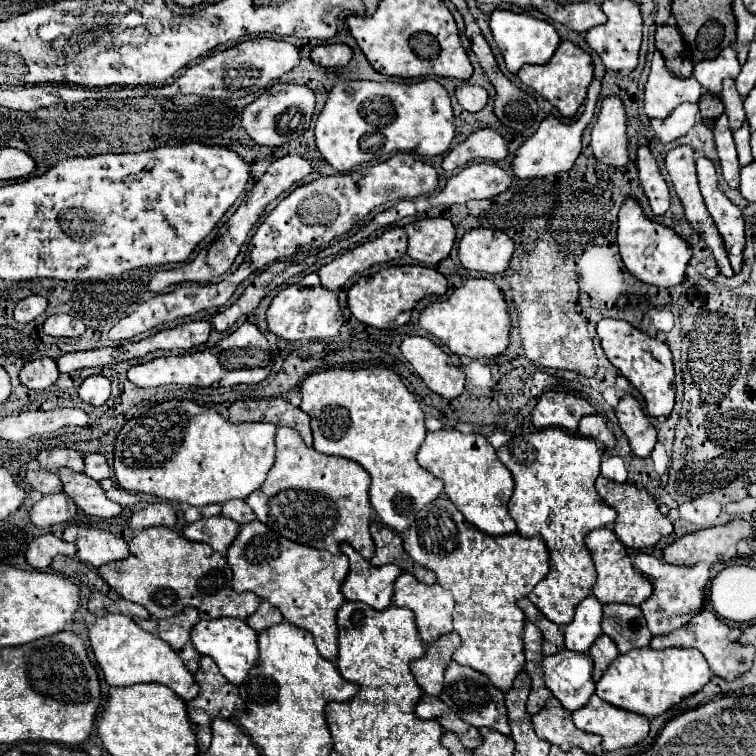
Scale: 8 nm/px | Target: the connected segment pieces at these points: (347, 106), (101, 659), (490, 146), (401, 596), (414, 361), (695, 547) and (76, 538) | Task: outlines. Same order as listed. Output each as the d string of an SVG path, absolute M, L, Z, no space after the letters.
M434 79L418 83L396 81L344 81L332 87L322 113L316 119L316 147L322 157L340 173L350 171L354 165L378 161L396 151L416 153L420 157L444 155L454 137L454 115L450 107L448 91Z
M112 613L98 617L98 621L90 625L90 645L98 665L102 667L104 679L112 687L128 687L136 683L160 683L170 687L184 701L192 701L192 697L196 697L196 693L200 691L194 675L186 669L184 661L176 657L176 651L166 641L160 641L158 637L152 637L152 633L140 629L140 625L136 625L126 615Z
M478 129L466 141L458 143L454 149L446 153L442 167L446 171L454 171L458 167L464 167L470 159L500 161L506 155L508 155L508 149L500 133L496 133L494 129Z
M402 573L402 575L396 579L396 583L394 583L392 603L394 603L396 607L408 607L408 609L414 611L418 631L420 631L422 641L424 641L426 645L432 645L432 643L438 641L442 635L448 635L448 633L454 631L454 625L452 625L454 597L452 597L452 593L448 593L446 589L442 589L438 583L436 583L436 585L426 585L426 583L420 583L414 575Z
M406 337L400 351L430 391L446 399L460 397L464 391L464 373L450 365L450 357L436 343L426 337Z
M734 519L726 525L702 529L676 539L664 549L666 563L672 565L696 565L700 561L730 563L736 557L736 543L752 535L752 525L742 519Z
M70 525L64 531L64 541L74 543L78 547L78 559L94 567L128 557L128 543L122 537L102 529Z

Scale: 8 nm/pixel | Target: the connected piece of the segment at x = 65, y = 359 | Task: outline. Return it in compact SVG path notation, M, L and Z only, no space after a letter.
M106 347L106 349L92 349L92 351L76 351L76 353L68 353L62 355L56 363L58 363L58 371L60 373L70 373L76 369L84 369L84 367L98 367L98 365L108 365L112 361L116 361L112 357L114 349Z

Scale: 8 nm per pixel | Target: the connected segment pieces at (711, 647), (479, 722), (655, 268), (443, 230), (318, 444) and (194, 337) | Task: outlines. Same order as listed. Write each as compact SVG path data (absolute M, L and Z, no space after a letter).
M702 609L700 613L696 613L696 615L692 617L692 621L690 621L686 627L674 631L674 633L668 633L668 635L652 637L650 647L656 649L656 651L668 649L668 647L698 649L698 651L706 657L706 661L708 661L708 665L710 665L710 669L712 669L714 675L722 677L724 681L734 681L738 675L746 673L746 671L752 667L754 647L750 647L750 645L744 647L744 645L740 645L740 643L730 641L730 639L728 639L728 633L730 633L730 627L728 627L716 613L712 613L712 611L708 611L708 609Z
M452 661L446 669L446 677L444 677L444 691L440 695L440 699L456 713L460 715L466 723L474 725L474 727L490 727L500 731L502 735L510 735L510 725L508 725L508 713L506 713L506 705L504 705L504 693L492 685L492 681L470 669L464 665L458 665L456 661Z
M628 199L618 213L618 245L626 269L636 279L664 289L674 287L684 279L684 269L692 257L690 245L672 229L646 219L646 215L634 199Z
M428 217L404 225L408 235L408 255L420 263L436 265L448 257L454 245L454 225L446 217Z
M388 367L326 369L312 373L300 393L300 409L312 417L314 449L352 459L370 473L370 503L390 529L406 531L416 513L442 495L442 481L416 461L416 451L426 437L424 411L396 371Z
M190 321L172 329L162 329L142 341L136 341L136 357L158 349L192 349L206 343L210 335L208 321Z

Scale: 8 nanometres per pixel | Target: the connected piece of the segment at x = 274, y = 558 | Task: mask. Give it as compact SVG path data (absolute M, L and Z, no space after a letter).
M254 519L244 525L236 541L228 547L226 559L234 573L232 587L242 591L252 591L260 599L276 605L284 619L300 629L314 635L320 655L328 661L338 657L338 625L336 613L346 601L340 585L348 575L350 563L346 555L332 555L324 549L312 549L300 543L292 543L286 537L272 533L262 521Z

